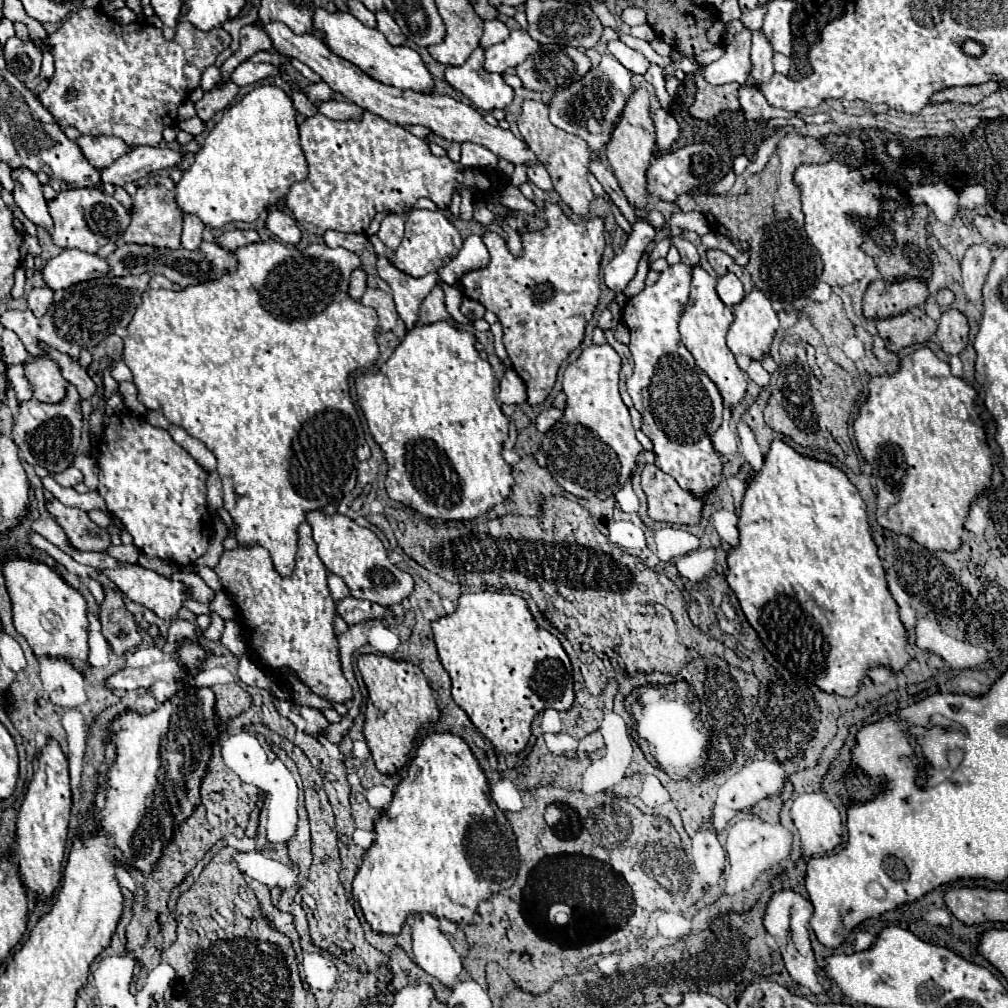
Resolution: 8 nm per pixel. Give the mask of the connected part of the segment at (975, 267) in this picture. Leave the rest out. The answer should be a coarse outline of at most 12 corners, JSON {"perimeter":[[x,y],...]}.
{"perimeter":[[983,244],[971,246],[963,260],[963,292],[971,304],[993,262]]}

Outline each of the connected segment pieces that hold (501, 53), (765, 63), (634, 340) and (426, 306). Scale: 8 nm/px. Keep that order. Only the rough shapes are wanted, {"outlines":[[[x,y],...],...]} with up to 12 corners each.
{"outlines":[[[515,30],[485,50],[485,70],[503,74],[539,50]],[[763,30],[751,32],[751,76],[773,76],[773,46]],[[693,268],[627,300],[627,392],[655,466],[697,496],[721,480],[717,386],[679,342]],[[439,286],[421,304],[419,324],[451,320]]]}

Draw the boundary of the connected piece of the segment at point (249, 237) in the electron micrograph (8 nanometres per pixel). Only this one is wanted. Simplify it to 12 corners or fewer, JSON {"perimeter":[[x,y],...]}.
{"perimeter":[[231,230],[219,236],[227,250],[253,244],[261,238],[255,230]]}

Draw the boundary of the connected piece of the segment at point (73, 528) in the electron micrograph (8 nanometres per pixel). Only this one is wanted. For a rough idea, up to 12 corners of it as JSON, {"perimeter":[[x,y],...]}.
{"perimeter":[[59,500],[47,504],[81,552],[107,552],[111,536],[87,512]]}

